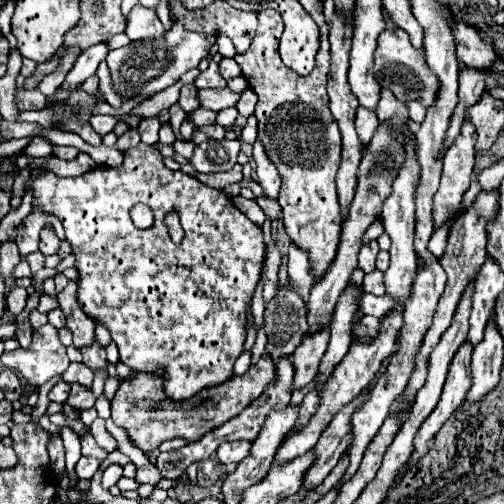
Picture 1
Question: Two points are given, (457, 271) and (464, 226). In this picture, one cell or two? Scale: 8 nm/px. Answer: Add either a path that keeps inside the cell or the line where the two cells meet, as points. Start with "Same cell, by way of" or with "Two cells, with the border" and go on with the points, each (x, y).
Same cell, by way of (467, 247)

